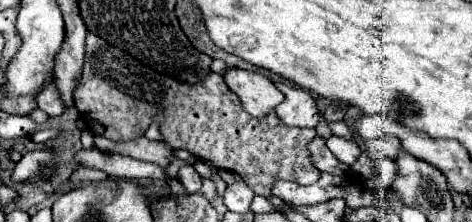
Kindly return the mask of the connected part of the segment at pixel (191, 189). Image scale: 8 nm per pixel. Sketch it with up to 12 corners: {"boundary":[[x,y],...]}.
{"boundary":[[182,167],[178,181],[186,193],[198,193],[202,177],[194,167]]}

